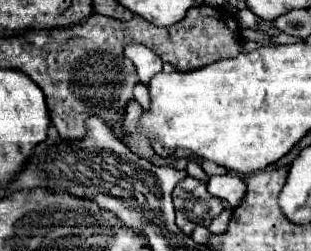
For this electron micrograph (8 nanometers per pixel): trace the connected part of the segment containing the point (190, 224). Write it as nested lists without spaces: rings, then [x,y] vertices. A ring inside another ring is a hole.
[[[186,177],[172,191],[176,207],[176,225],[184,233],[192,233],[198,225],[210,225],[210,221],[222,213],[222,205],[206,191],[206,183]]]

